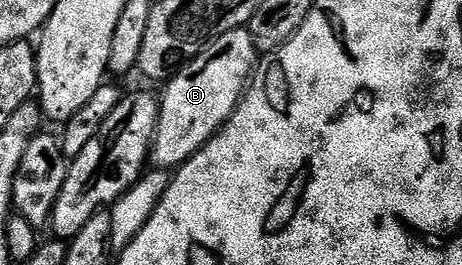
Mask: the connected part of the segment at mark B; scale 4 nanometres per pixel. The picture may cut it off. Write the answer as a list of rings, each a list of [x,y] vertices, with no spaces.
[[[246,28],[218,36],[195,58],[187,59],[168,79],[164,95],[159,95],[160,115],[150,151],[151,165],[172,172],[194,157],[235,112],[257,65],[254,40],[250,40]]]

